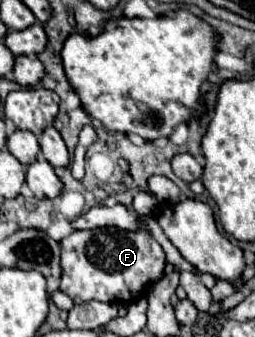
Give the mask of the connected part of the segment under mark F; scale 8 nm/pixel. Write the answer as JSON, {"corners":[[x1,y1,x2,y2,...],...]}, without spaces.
{"corners":[[119,228,75,230,61,240,61,286,75,304,89,300,131,302,139,298,147,286,163,276,165,252,147,232,125,232]]}

